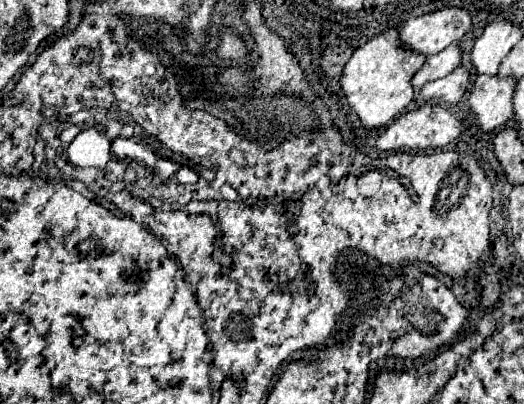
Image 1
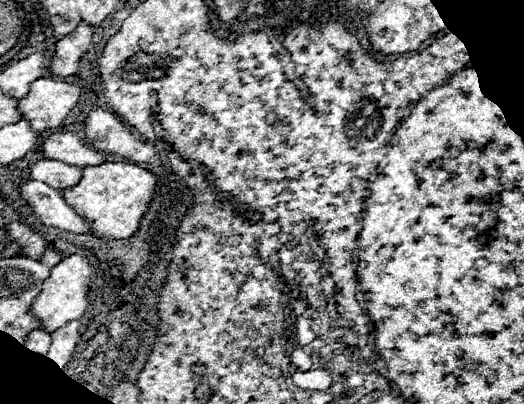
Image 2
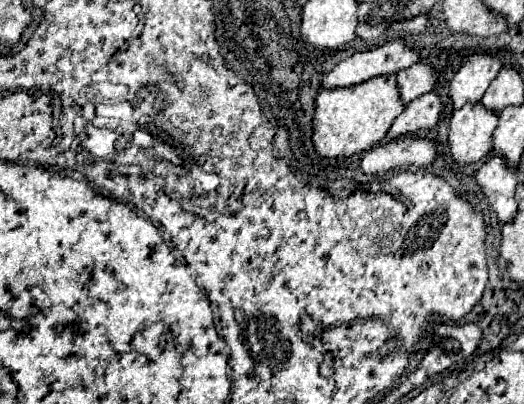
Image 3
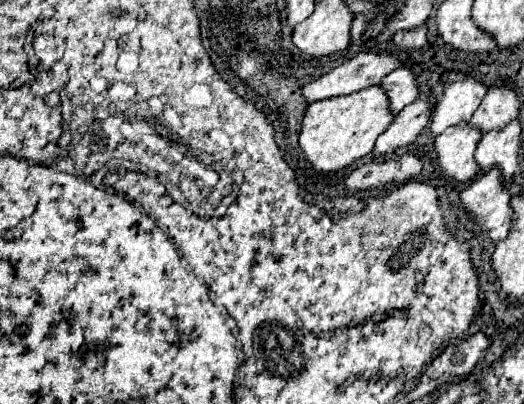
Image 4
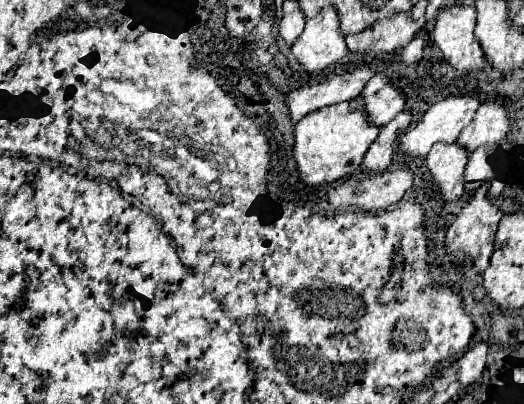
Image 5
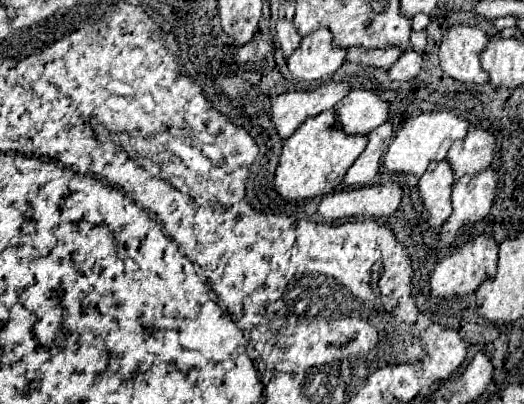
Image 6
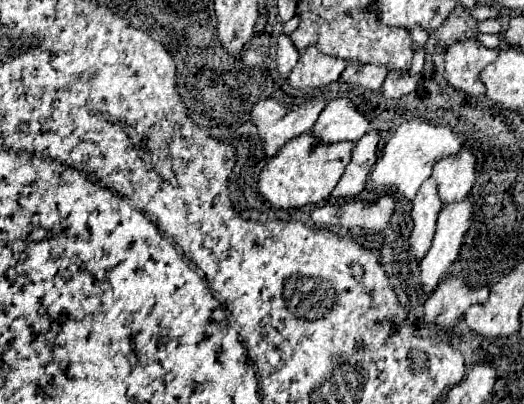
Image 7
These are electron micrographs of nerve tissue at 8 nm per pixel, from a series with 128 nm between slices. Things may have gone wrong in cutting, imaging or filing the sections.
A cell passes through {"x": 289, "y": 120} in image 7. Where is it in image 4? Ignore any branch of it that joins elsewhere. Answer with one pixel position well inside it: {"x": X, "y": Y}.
{"x": 365, "y": 70}

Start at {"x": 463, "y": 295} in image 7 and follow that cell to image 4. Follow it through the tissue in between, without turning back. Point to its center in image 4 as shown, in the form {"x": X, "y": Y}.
{"x": 486, "y": 201}

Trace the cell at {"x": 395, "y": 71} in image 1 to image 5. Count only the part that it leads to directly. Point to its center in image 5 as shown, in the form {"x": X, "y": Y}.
{"x": 330, "y": 144}

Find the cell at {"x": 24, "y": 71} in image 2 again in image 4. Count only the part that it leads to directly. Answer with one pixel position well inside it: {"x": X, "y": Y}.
{"x": 499, "y": 149}

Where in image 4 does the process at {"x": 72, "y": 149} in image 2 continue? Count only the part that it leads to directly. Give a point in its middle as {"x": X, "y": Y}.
{"x": 412, "y": 120}

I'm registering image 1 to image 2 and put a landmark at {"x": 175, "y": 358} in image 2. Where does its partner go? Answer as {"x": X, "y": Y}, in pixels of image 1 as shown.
{"x": 210, "y": 31}

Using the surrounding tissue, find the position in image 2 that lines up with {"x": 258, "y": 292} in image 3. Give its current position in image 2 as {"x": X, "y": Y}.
{"x": 329, "y": 142}

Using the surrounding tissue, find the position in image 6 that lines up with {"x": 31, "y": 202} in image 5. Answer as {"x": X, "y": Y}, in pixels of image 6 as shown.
{"x": 31, "y": 202}

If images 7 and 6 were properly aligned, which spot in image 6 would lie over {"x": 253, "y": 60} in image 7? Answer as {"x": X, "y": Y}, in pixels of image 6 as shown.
{"x": 253, "y": 60}

